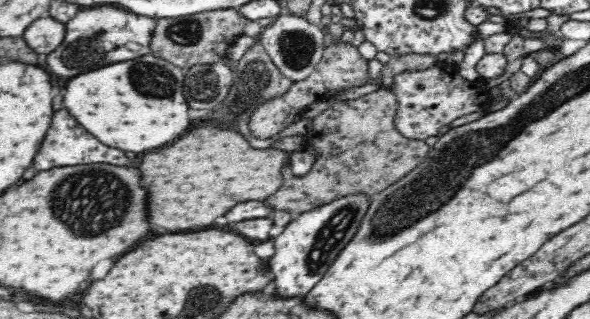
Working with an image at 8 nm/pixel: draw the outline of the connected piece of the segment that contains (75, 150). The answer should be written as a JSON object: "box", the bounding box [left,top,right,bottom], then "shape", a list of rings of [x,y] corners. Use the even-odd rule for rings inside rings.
{"box":[34,110,132,172],"shape":[[[60,110],[60,112],[54,112],[54,118],[52,118],[52,124],[50,124],[50,130],[34,158],[34,168],[38,172],[42,170],[50,170],[50,168],[56,168],[56,166],[76,166],[78,164],[92,164],[92,162],[104,162],[104,164],[116,164],[116,166],[130,166],[132,160],[116,150],[116,148],[108,148],[104,144],[100,144],[94,136],[90,136],[90,132],[86,132],[66,110]]]}

